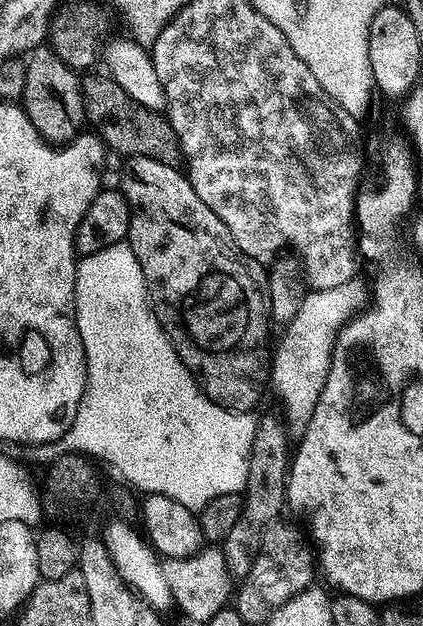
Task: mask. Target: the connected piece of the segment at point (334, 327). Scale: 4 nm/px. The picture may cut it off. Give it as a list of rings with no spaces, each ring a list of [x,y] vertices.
[[[354,278],[343,286],[306,291],[298,313],[282,331],[284,334],[277,344],[274,356],[273,353],[271,356],[269,382],[285,404],[288,414],[286,417],[292,423],[298,422],[298,425],[303,426],[310,420],[314,405],[322,392],[325,367],[328,367],[332,355],[333,334],[339,332],[347,318],[354,317],[366,303],[367,290],[366,287],[364,290],[359,280]]]

